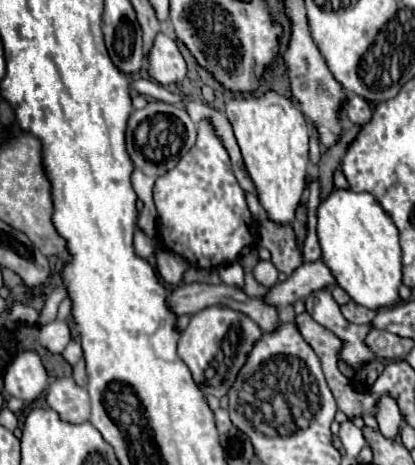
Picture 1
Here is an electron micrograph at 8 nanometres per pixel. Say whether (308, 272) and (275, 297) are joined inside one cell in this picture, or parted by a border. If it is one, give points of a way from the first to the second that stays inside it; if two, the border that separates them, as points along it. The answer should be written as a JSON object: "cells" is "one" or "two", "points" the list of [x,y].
{"cells":"one","points":[[292,286]]}

